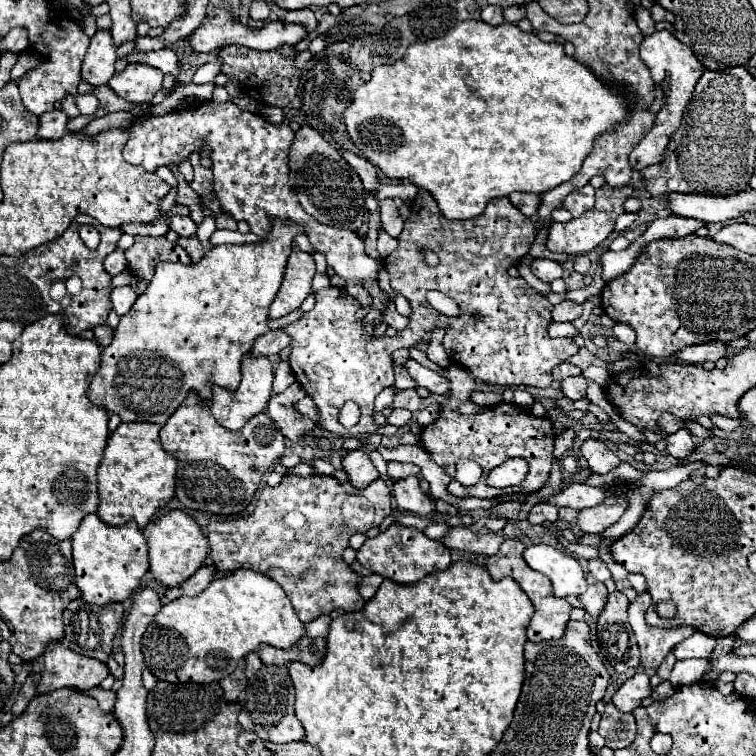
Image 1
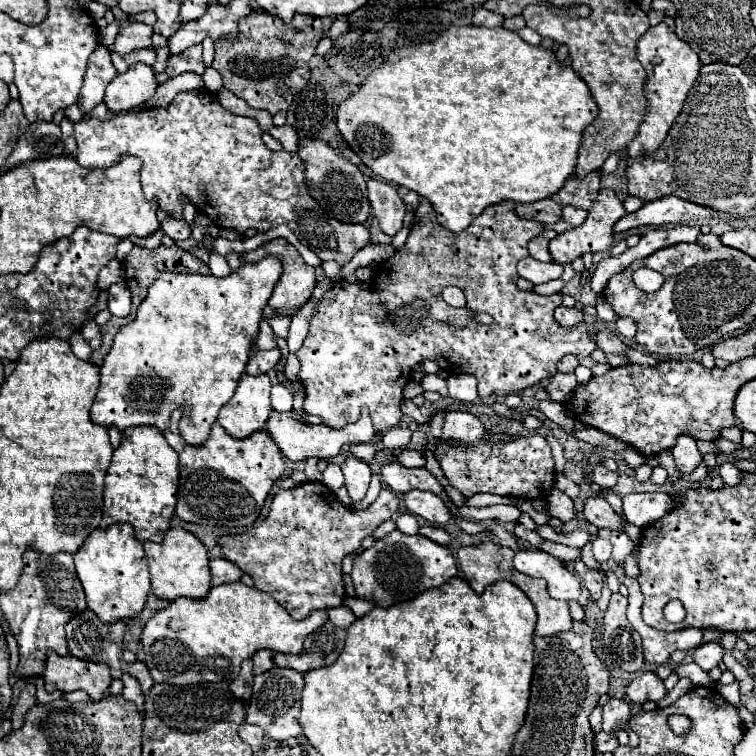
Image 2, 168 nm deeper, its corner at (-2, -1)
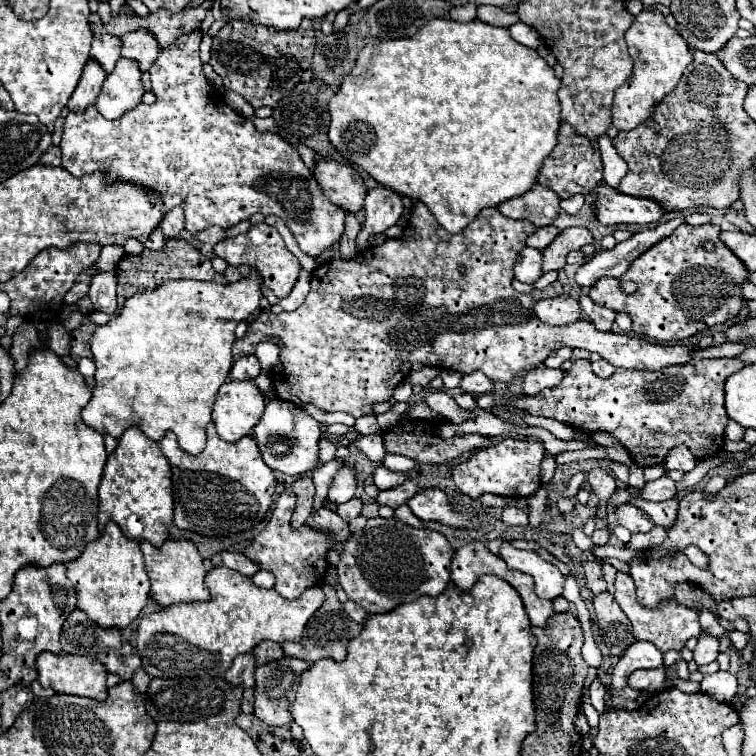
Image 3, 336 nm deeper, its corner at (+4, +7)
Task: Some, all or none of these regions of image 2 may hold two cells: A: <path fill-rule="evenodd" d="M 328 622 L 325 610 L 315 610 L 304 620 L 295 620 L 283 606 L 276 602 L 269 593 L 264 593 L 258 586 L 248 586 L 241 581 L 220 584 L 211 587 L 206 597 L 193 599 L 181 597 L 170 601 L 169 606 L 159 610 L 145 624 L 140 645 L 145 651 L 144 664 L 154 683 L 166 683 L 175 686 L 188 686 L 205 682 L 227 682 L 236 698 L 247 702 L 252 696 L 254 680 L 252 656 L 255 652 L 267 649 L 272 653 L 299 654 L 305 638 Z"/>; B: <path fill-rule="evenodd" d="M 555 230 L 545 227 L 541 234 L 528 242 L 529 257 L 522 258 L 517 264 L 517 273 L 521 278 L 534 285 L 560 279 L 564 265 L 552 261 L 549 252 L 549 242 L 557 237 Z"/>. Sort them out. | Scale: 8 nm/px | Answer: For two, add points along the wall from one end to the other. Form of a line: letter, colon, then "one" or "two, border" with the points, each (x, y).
A: two, border (251, 659), (246, 658), (240, 664), (238, 673), (229, 682)
B: two, border (530, 254), (540, 261), (552, 261)

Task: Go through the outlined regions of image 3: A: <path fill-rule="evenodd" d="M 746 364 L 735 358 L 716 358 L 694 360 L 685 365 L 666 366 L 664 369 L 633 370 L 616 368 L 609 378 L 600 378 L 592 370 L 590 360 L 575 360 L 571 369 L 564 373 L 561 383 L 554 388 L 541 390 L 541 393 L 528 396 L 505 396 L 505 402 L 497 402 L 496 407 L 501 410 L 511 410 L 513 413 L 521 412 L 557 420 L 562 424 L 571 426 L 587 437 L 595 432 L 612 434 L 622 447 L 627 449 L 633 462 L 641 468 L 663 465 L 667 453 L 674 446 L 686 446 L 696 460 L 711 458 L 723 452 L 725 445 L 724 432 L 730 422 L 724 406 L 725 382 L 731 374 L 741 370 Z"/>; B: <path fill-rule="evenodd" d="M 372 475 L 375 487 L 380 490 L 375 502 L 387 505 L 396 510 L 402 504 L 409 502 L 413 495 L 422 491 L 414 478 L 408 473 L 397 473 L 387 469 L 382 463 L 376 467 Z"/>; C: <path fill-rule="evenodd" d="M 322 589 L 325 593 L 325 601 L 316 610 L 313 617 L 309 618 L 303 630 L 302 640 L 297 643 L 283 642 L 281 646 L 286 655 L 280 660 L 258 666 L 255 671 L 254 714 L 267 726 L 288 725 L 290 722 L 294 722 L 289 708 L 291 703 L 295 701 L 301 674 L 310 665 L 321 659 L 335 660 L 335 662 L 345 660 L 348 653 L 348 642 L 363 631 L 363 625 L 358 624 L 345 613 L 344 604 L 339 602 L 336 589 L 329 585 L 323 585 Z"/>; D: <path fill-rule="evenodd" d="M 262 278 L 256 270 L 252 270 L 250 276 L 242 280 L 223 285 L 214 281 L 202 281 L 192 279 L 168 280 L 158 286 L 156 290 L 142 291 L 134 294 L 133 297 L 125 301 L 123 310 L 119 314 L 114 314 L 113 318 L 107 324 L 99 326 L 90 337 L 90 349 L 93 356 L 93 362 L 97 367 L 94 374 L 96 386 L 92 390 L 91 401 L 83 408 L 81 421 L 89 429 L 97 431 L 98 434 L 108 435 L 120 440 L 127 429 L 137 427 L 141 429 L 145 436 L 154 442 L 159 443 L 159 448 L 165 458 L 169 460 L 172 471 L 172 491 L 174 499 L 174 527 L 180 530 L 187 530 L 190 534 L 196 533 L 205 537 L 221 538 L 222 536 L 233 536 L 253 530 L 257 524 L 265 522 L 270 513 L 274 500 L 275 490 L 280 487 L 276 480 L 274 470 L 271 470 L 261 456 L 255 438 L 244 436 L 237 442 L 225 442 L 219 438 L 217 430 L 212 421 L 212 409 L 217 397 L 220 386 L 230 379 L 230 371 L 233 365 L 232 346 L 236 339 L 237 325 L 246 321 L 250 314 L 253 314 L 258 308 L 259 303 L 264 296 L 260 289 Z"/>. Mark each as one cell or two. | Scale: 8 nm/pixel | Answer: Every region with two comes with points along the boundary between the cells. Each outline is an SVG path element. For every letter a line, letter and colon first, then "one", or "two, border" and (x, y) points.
A: one
B: two, border (409, 478), (394, 488), (380, 491)
C: two, border (285, 655), (303, 659), (309, 665)
D: two, border (211, 421), (205, 426), (204, 448), (196, 455), (182, 449), (170, 430), (159, 442)

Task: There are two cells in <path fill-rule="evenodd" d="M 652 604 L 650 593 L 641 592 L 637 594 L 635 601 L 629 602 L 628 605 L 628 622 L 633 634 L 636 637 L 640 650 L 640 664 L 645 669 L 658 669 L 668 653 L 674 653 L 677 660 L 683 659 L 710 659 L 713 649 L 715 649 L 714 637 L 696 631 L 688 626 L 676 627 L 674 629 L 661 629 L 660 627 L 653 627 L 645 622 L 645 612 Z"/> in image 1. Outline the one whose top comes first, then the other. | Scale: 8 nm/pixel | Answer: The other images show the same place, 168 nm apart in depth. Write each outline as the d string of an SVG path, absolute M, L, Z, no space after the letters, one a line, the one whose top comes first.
M650 593L637 594L635 601L628 605L628 622L636 637L640 650L640 664L645 669L658 669L668 653L688 637L692 637L695 629L688 626L674 629L661 629L645 622L645 612L652 604Z
M696 631L693 633L692 637L688 637L681 644L676 646L673 650L674 655L677 660L683 659L710 659L713 649L715 649L714 637L701 633L701 631Z

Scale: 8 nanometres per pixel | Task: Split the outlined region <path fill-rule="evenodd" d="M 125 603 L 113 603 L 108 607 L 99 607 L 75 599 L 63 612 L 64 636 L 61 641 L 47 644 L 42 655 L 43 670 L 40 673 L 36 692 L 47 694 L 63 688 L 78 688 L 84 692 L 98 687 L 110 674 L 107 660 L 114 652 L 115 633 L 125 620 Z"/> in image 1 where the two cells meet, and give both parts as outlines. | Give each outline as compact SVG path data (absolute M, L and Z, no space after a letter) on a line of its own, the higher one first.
M75 599L67 605L63 612L62 619L64 621L64 636L61 640L65 647L71 649L75 653L81 654L87 658L98 659L102 663L106 663L112 652L114 652L115 633L125 620L126 608L125 603L113 603L108 607L99 607L83 601L83 599Z
M52 641L45 646L42 662L43 670L36 687L38 694L63 688L78 688L84 692L98 687L110 674L106 663L81 656L61 641Z

